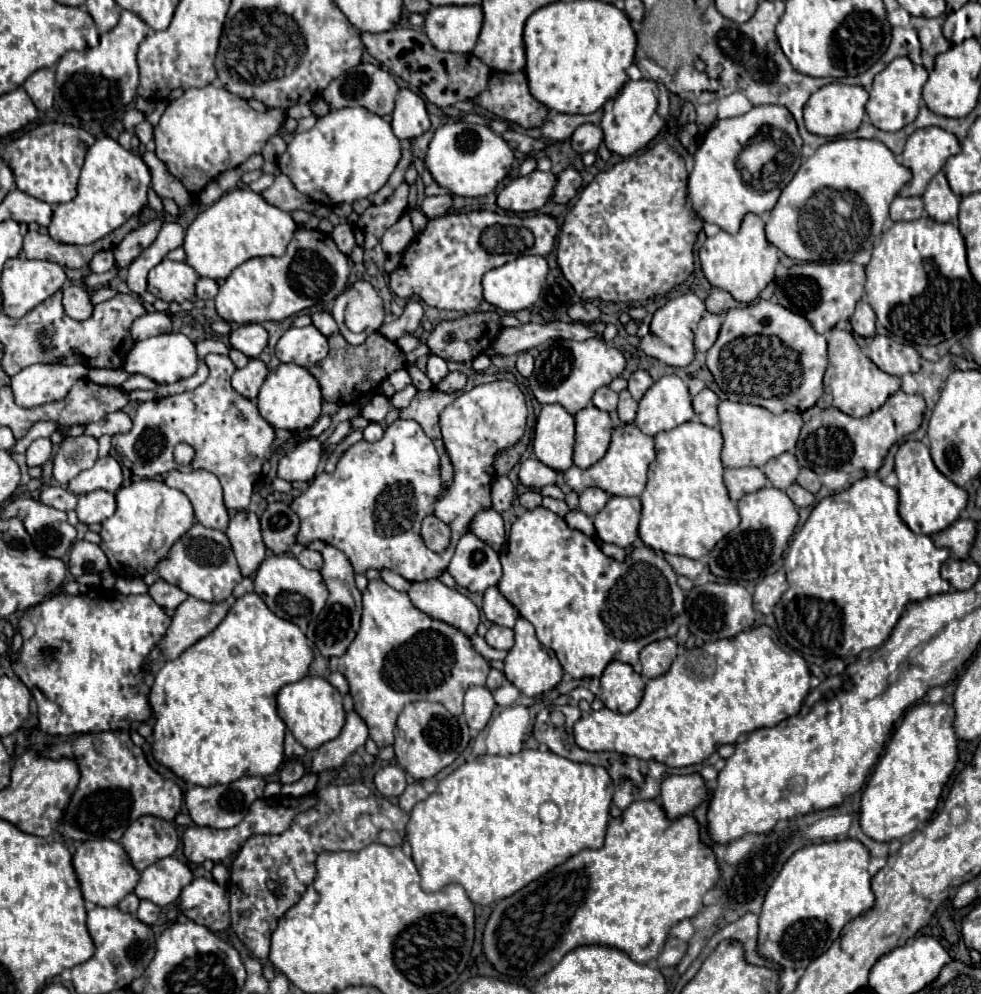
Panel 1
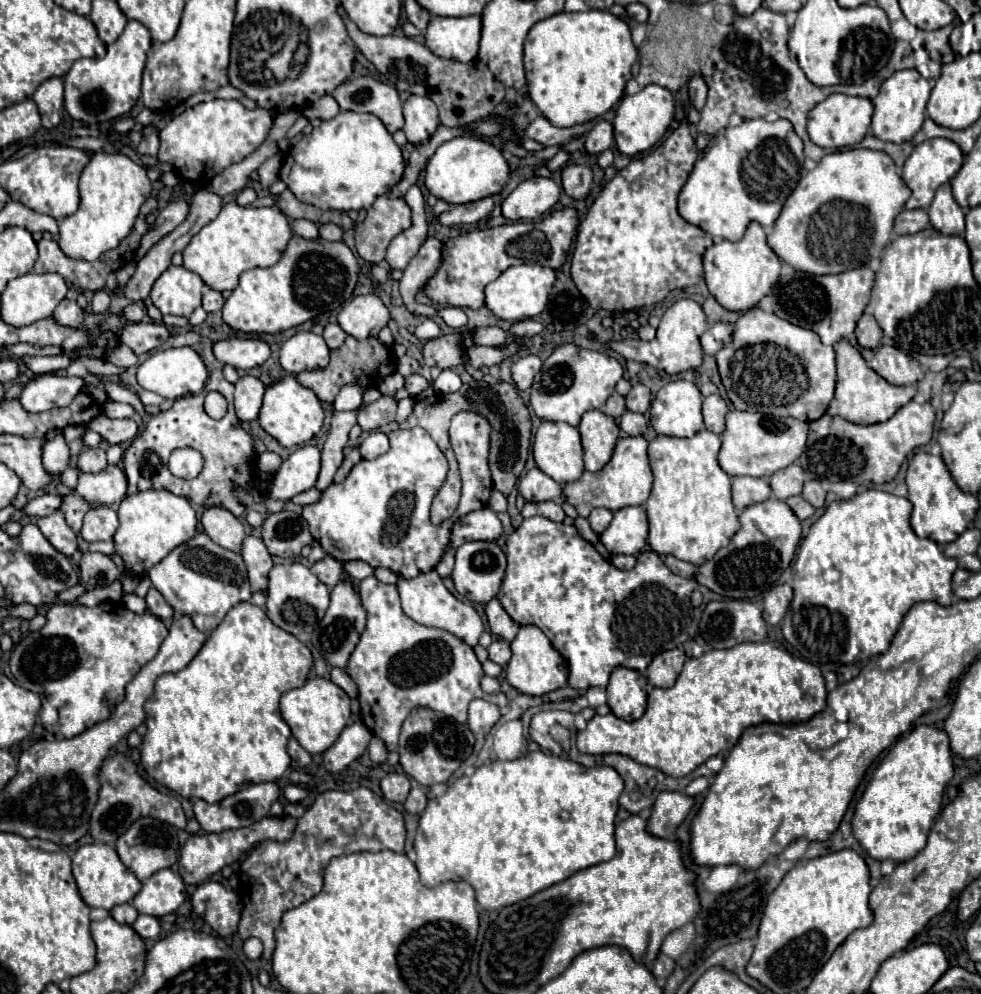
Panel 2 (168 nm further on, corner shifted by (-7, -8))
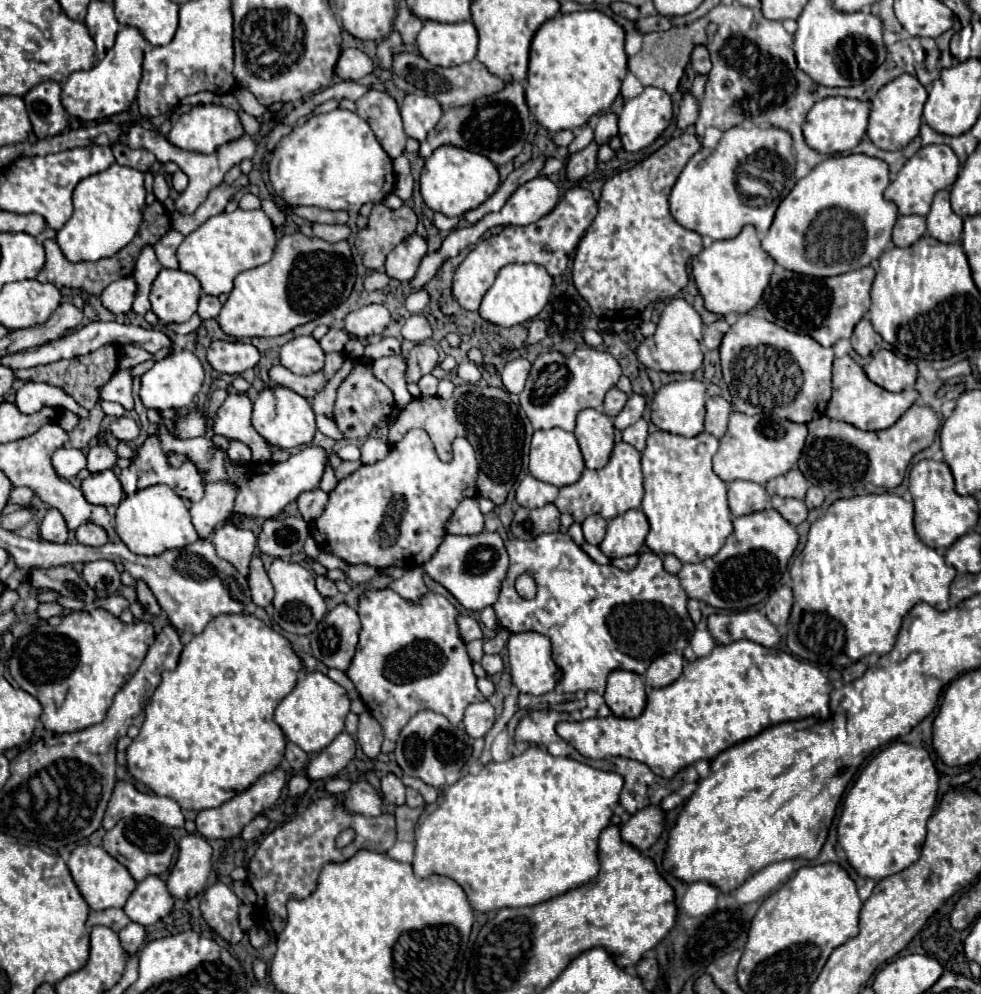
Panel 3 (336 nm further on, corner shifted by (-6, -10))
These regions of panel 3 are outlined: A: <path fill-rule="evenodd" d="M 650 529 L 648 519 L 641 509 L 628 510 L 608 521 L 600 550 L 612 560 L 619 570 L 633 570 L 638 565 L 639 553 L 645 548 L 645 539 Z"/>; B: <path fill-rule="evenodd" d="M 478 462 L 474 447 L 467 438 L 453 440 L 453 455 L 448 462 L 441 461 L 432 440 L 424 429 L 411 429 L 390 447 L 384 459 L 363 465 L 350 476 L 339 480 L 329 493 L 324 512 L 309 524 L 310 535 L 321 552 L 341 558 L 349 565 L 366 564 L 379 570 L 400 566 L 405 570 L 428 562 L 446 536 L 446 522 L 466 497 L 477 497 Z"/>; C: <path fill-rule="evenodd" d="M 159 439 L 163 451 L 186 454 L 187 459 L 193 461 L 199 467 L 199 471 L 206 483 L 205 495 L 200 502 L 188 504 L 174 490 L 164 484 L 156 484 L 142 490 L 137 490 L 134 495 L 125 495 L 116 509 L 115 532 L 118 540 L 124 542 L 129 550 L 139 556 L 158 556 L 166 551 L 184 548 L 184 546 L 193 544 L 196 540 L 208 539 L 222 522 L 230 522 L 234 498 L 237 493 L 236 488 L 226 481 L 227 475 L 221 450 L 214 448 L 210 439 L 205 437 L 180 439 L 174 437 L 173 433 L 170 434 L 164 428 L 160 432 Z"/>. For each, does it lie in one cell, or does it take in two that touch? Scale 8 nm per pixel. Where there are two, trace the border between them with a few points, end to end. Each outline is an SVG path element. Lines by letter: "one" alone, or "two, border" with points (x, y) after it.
A: two, border (638, 555), (633, 553), (611, 559)
B: one
C: two, border (188, 504), (191, 525), (199, 538)

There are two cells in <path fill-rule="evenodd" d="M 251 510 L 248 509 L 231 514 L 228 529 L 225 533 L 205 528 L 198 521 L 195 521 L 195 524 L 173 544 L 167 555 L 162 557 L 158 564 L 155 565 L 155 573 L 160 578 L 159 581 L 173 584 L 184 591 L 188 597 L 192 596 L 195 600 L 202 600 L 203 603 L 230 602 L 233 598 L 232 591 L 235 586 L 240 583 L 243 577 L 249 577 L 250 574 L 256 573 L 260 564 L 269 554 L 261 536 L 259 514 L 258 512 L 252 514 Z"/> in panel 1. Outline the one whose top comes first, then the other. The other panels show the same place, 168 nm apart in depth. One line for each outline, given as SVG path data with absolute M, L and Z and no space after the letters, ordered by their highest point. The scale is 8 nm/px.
M248 509L231 514L228 529L225 532L225 534L228 535L242 577L249 577L250 574L256 573L260 564L262 564L263 560L265 560L269 554L261 536L259 514L258 512L252 514L252 512L250 512L251 510L252 509Z
M195 524L177 540L165 557L155 565L155 573L162 583L173 584L188 597L203 603L230 602L235 586L243 579L228 535L224 532Z

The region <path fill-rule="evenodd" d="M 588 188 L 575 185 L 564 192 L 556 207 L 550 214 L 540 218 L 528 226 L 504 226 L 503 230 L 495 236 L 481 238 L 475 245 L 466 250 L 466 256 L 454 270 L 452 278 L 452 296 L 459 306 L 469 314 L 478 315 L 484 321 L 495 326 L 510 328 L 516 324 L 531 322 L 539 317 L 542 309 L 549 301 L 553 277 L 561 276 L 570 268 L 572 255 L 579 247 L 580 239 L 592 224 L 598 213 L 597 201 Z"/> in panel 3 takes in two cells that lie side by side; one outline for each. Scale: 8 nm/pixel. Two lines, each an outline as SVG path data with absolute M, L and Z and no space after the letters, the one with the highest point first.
M575 185L564 192L556 207L550 214L528 226L504 226L495 236L481 238L466 250L466 256L454 270L452 278L452 296L459 306L469 314L478 314L480 303L494 284L496 275L508 264L525 264L532 262L544 266L552 277L561 276L570 268L572 255L579 247L580 239L592 224L598 213L597 201L588 188Z
M527 262L525 264L508 264L496 275L494 284L486 292L480 303L478 316L495 326L510 328L516 324L531 322L539 317L549 301L553 287L553 277L544 266Z

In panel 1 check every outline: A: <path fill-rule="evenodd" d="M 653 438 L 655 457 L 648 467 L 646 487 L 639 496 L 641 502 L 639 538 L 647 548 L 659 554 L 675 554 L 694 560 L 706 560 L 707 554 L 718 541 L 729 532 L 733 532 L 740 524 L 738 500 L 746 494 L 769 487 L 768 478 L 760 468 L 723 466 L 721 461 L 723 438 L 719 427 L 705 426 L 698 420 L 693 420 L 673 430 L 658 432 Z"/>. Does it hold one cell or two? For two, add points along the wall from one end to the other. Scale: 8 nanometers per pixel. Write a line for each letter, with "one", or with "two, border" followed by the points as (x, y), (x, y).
A: two, border (725, 468), (722, 472), (722, 480), (729, 497), (736, 503)

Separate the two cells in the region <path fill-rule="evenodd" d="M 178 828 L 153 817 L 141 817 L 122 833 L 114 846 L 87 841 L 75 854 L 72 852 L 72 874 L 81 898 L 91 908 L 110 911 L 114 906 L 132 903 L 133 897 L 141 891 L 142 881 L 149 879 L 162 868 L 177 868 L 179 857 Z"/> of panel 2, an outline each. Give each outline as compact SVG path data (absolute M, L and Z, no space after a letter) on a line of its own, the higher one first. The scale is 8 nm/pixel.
M141 817L118 837L114 848L117 850L122 864L125 864L139 881L149 879L162 868L177 868L179 857L178 828L172 824L161 822L153 817Z
M87 841L75 854L72 852L72 874L81 898L91 908L104 908L110 911L114 906L132 903L133 897L141 891L142 881L122 864L114 846Z

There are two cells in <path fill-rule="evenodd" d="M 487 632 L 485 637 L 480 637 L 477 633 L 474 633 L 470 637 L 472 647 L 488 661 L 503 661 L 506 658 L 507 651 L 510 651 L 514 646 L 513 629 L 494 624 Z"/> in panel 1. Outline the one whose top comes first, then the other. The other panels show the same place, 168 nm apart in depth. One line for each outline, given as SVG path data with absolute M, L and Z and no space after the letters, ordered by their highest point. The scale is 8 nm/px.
M497 624L492 625L485 634L488 646L499 651L510 651L514 646L513 629L506 628Z
M474 633L473 636L470 637L470 643L472 643L474 650L476 650L480 656L483 656L483 658L486 658L488 661L503 661L504 658L506 658L507 651L495 650L495 648L488 646L485 637L480 637L477 633Z

